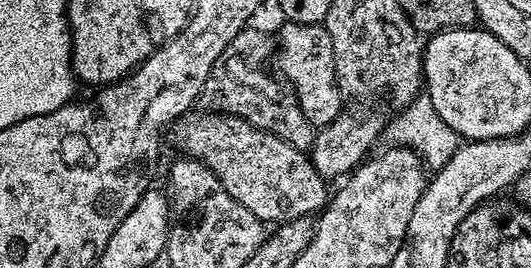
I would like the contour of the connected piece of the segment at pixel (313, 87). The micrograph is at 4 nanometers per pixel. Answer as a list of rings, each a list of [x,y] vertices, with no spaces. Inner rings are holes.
[[[287,22],[284,25],[279,36],[277,32],[277,61],[279,60],[280,72],[278,75],[289,85],[307,121],[314,124],[316,129],[321,129],[333,123],[345,108],[345,99],[339,90],[339,79],[335,73],[333,38],[323,24]]]

